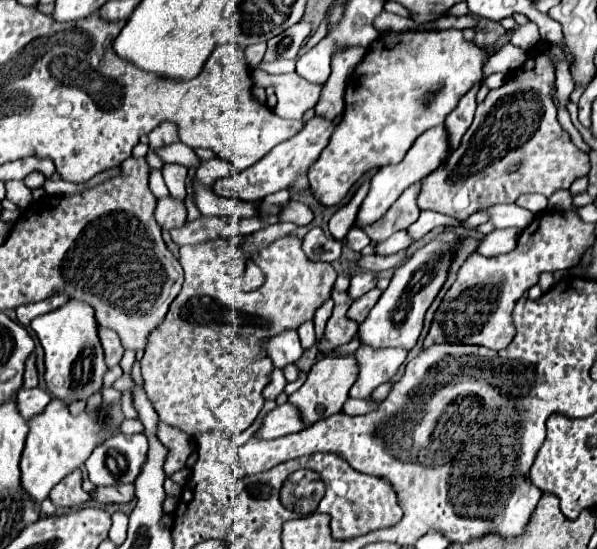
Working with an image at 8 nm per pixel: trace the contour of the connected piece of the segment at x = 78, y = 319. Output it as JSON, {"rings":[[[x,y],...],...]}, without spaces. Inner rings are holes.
{"rings":[[[68,301],[66,305],[62,305],[58,311],[46,313],[42,317],[36,317],[30,327],[36,331],[40,345],[44,349],[44,365],[46,365],[46,373],[44,373],[44,381],[48,391],[64,401],[64,403],[72,403],[72,401],[80,401],[80,399],[88,399],[94,393],[100,393],[104,383],[104,373],[108,371],[108,365],[104,361],[104,353],[98,341],[98,333],[96,333],[96,319],[92,315],[92,307],[88,307],[82,301]]]}

